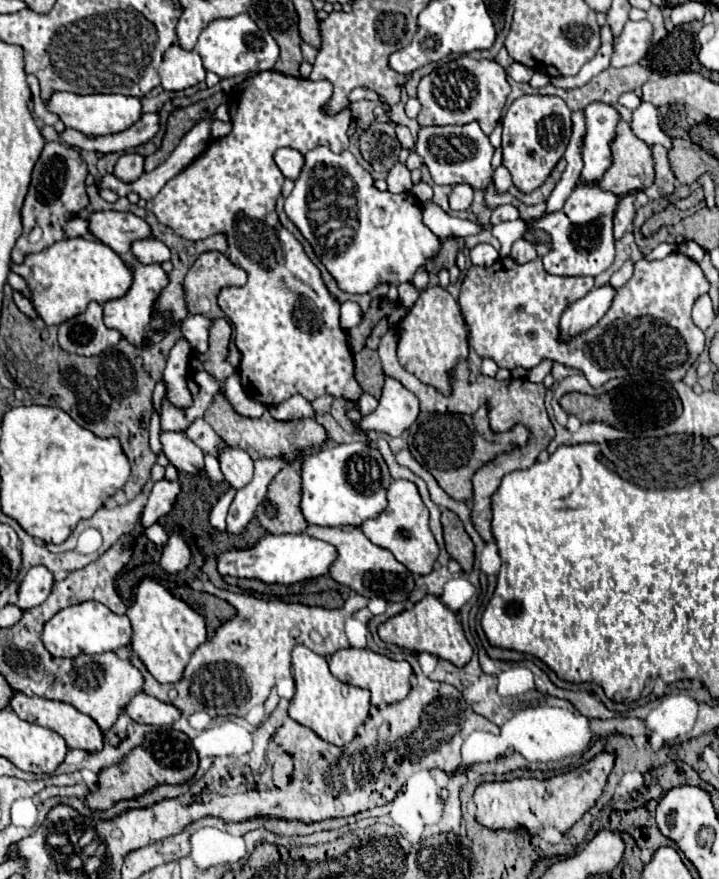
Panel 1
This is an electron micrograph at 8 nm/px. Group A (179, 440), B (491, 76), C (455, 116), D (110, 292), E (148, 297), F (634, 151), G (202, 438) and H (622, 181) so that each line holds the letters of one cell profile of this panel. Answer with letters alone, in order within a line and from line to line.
A
B C
D
E
F H
G

